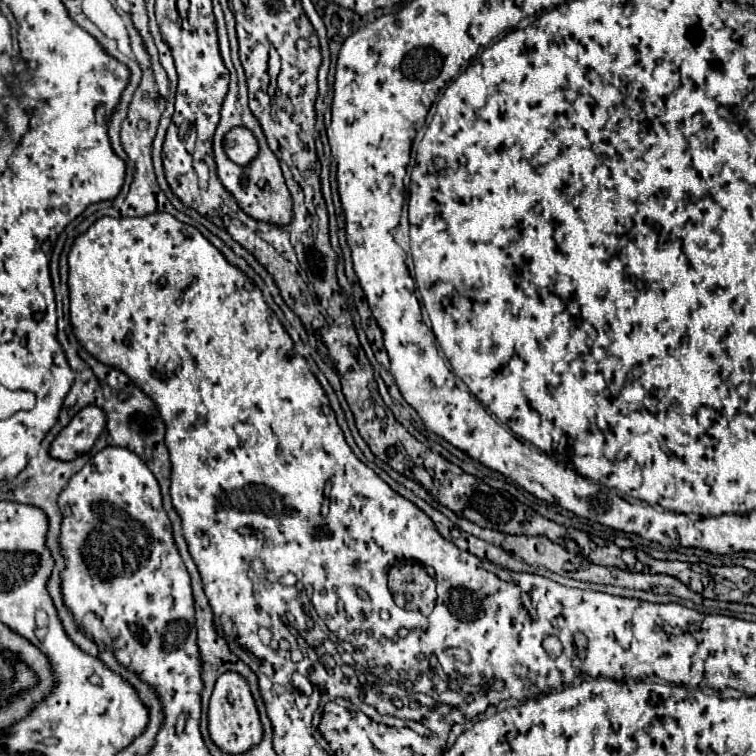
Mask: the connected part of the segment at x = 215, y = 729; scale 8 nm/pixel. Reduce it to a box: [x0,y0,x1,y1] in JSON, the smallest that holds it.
[209,672,261,754]

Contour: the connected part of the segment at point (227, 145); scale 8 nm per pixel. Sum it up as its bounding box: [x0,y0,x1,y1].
[223,126,259,164]

